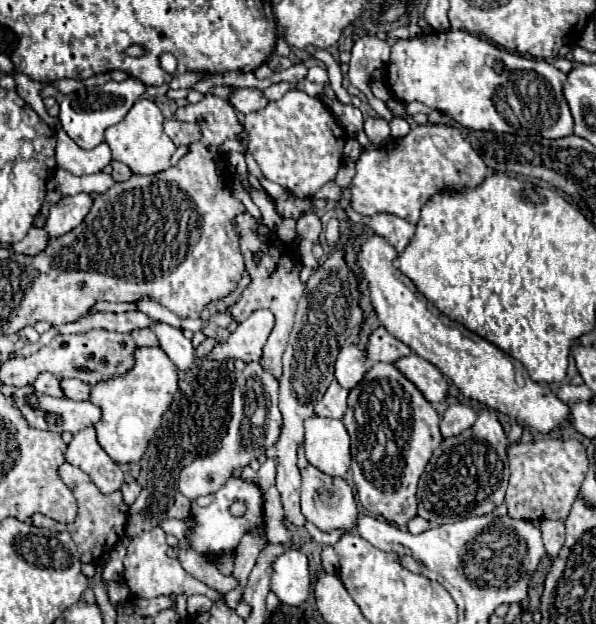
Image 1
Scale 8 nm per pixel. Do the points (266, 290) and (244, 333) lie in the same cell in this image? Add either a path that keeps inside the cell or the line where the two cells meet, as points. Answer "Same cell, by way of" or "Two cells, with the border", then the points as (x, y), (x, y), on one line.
Two cells, with the border (239, 323), (244, 322), (244, 319), (247, 319), (255, 310), (267, 309), (274, 314), (275, 325), (267, 338), (259, 361)

